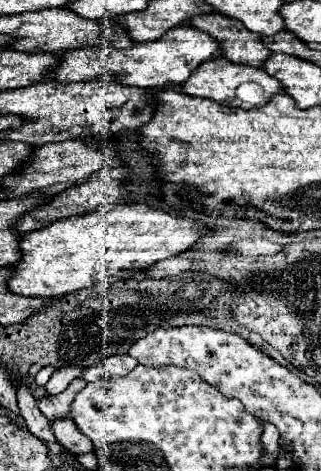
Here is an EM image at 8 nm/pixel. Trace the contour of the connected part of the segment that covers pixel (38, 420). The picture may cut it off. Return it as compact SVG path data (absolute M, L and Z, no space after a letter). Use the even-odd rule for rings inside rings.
M18 384L16 394L18 394L20 414L22 414L22 418L24 418L26 426L28 426L28 430L30 430L36 438L40 438L40 440L44 440L44 442L58 442L56 436L54 436L54 432L52 432L50 420L38 410L36 400L34 400L34 396L30 394L28 384Z

